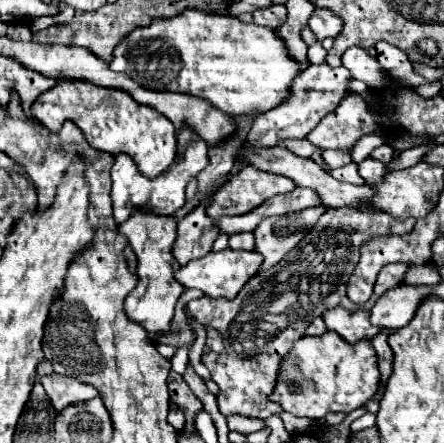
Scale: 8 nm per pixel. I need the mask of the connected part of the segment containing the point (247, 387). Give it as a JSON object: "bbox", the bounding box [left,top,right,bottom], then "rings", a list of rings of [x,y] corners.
{"bbox":[187,206,413,420],"rings":[[[351,206],[329,208],[327,214],[319,218],[317,226],[305,234],[303,242],[299,242],[299,246],[295,246],[279,266],[259,272],[251,282],[247,282],[247,286],[243,286],[235,300],[209,296],[191,300],[187,304],[191,316],[203,328],[215,328],[223,338],[225,350],[221,354],[207,350],[201,356],[201,362],[211,372],[211,380],[219,386],[219,412],[223,416],[239,414],[261,420],[279,416],[283,408],[271,404],[267,398],[275,388],[281,358],[291,350],[295,340],[303,336],[303,330],[315,316],[321,316],[333,306],[343,306],[347,310],[359,308],[347,298],[345,290],[347,278],[359,260],[361,242],[379,234],[407,234],[413,230],[413,224],[413,218],[407,218],[407,222],[395,222],[393,218],[387,218],[387,214],[355,210]]]}

